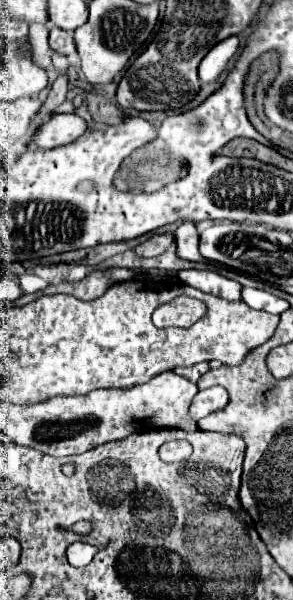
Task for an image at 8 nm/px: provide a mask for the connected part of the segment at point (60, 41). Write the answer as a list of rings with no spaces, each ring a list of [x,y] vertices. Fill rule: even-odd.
[[[50,28],[50,48],[58,54],[74,54],[76,52],[76,44],[72,38],[72,32],[60,30],[60,28]]]

